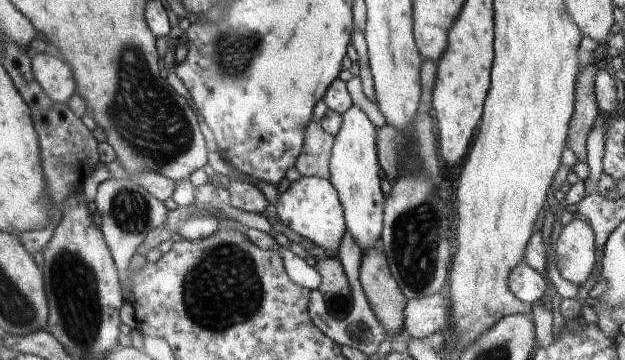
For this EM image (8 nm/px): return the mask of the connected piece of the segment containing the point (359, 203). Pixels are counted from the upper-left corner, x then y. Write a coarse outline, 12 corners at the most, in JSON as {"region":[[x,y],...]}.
{"region":[[356,105],[342,115],[331,183],[347,233],[378,244],[384,195],[376,128]]}

